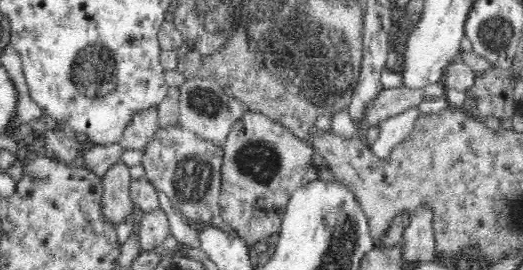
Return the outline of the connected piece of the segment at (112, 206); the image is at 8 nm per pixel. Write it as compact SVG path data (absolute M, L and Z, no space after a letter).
M119 157L102 178L105 192L101 200L103 213L109 221L113 221L115 224L124 222L133 210L131 197L128 193L131 182L129 169Z

